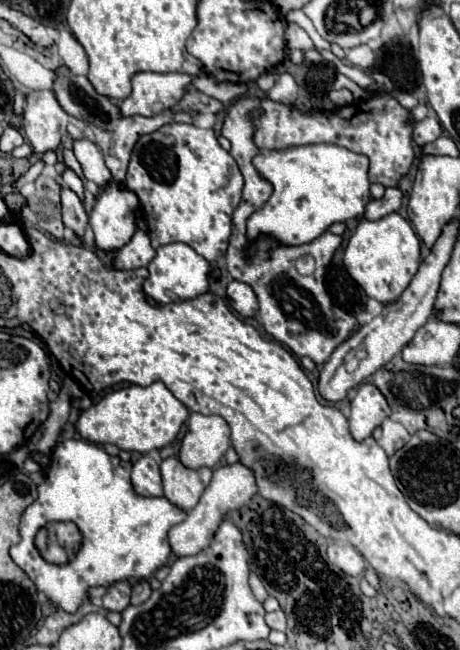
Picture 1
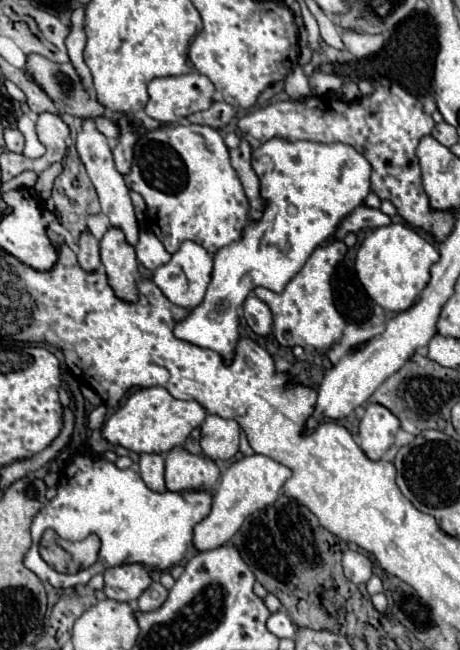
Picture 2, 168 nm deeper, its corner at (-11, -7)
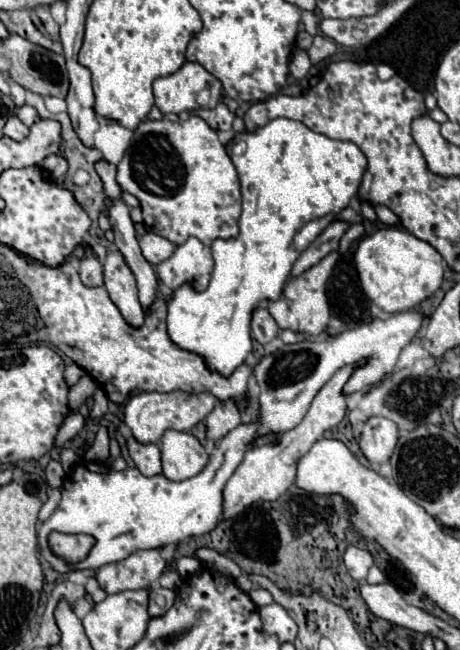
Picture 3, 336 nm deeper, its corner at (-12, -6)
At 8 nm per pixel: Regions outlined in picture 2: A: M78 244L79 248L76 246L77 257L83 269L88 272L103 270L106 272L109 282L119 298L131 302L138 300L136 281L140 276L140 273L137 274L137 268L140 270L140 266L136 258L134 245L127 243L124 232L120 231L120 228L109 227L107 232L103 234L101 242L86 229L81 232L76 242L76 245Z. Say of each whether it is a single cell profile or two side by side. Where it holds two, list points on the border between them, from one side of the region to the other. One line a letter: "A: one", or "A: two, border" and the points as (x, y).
A: two, border (100, 242), (99, 256), (103, 269)

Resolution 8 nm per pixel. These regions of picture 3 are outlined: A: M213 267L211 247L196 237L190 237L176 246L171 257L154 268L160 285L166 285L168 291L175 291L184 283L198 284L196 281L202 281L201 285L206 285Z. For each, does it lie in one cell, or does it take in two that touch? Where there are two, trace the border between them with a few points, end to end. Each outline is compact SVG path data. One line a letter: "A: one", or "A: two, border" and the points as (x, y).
A: one

